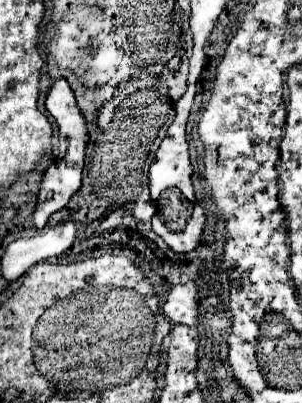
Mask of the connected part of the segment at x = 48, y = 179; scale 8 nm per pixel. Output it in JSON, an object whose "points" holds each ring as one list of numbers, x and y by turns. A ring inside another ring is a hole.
{"points":[[57,79,55,81,55,85,51,87,51,91,47,95,45,107,47,107,47,111,53,115,53,119,59,125,59,153,55,157,55,163,45,171,43,181,41,181,37,211,33,213,33,221,35,221,37,229,45,227,49,215,59,211,59,209,63,209,69,203,71,195,81,189,83,163,85,163,85,147,87,147,87,141,89,141,87,123,83,119,83,113,77,107,75,95,73,95,73,91,71,91,71,87,69,87,69,83,65,79]]}

